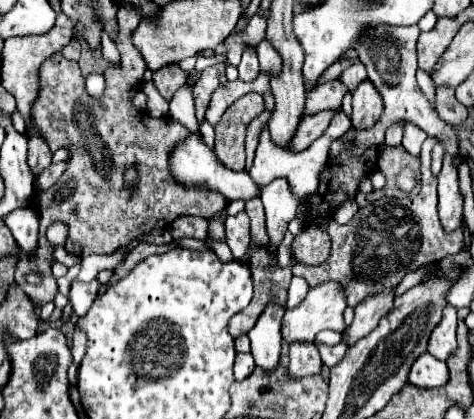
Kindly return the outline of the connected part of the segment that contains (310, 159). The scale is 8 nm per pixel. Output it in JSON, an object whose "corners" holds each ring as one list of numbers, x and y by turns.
{"corners":[[338,113,333,117,326,133,316,139,308,149,304,149,302,153,290,153,288,149,280,149,270,141,270,131,268,127,262,129,260,135,260,143,256,149,256,157,254,157,254,165,250,169,250,177,254,179,256,185,266,185,278,177,284,177,290,183,290,189,294,193,294,197,298,197,298,201,308,201,316,191,318,191,318,177,322,173,322,169,328,165,328,153,330,144,334,137,341,137,351,127,350,118,345,113]]}

